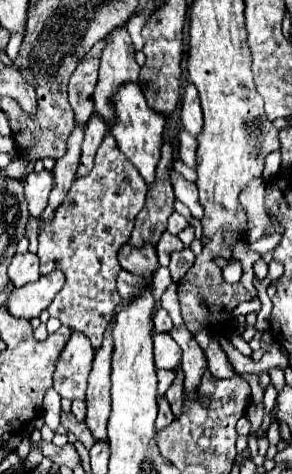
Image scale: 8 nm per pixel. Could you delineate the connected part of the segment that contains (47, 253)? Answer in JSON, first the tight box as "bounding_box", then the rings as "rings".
{"bounding_box":[37,135,149,350],"rings":[[[105,135],[96,152],[95,166],[91,174],[77,178],[71,184],[71,190],[67,192],[63,206],[57,208],[55,218],[47,226],[43,226],[39,234],[37,256],[41,260],[41,274],[49,274],[53,270],[61,270],[65,274],[65,284],[49,304],[47,312],[49,316],[59,318],[61,324],[67,326],[71,332],[85,334],[95,350],[99,350],[99,344],[103,342],[103,334],[109,328],[117,306],[121,304],[121,296],[117,294],[115,288],[115,278],[121,270],[117,260],[117,250],[131,236],[133,220],[145,204],[147,188],[149,186],[143,182],[141,174],[135,170],[135,166],[131,166],[131,161],[117,148],[115,138],[112,135]]]}

